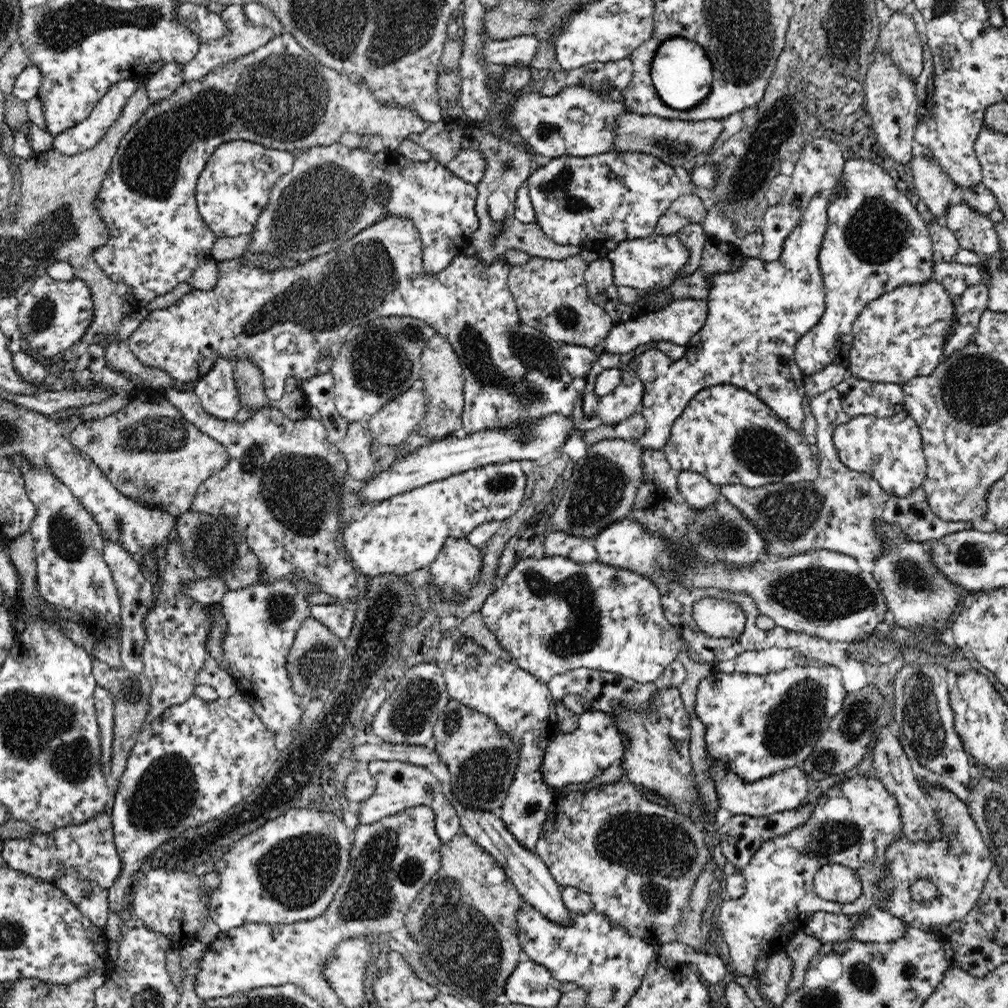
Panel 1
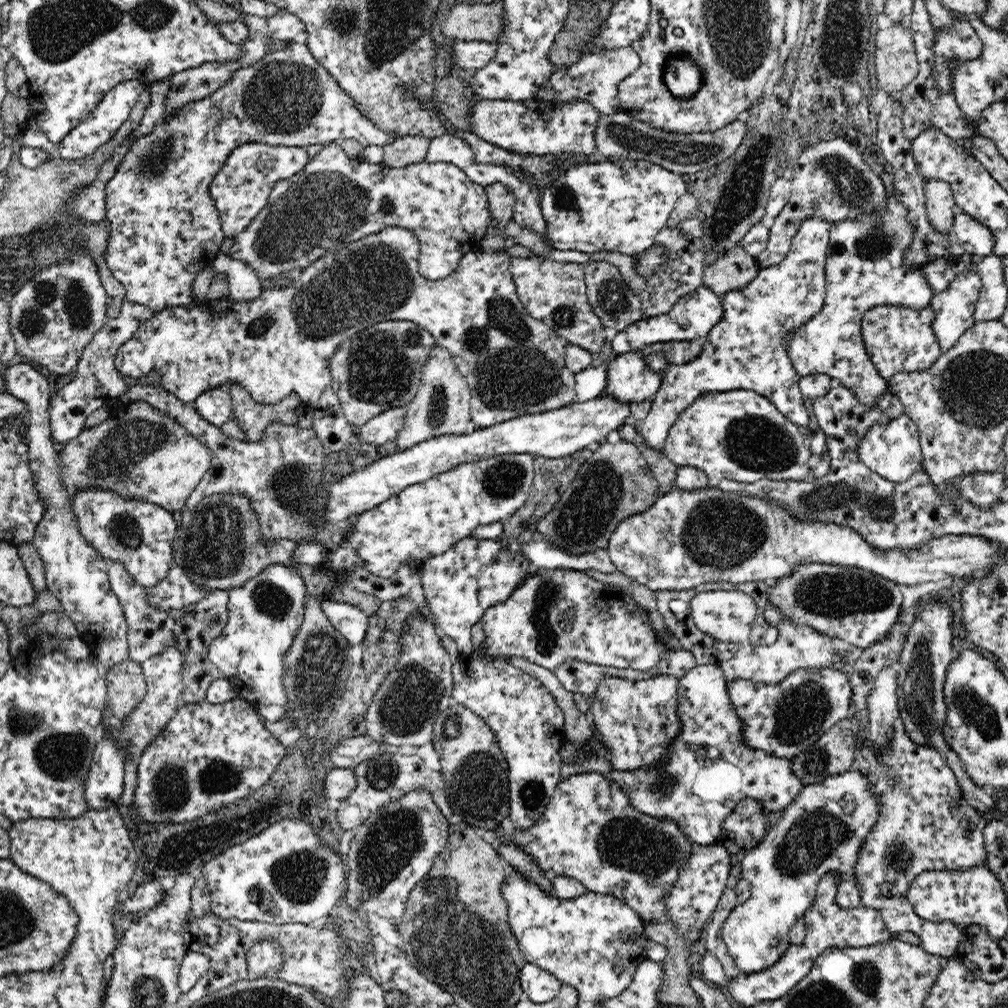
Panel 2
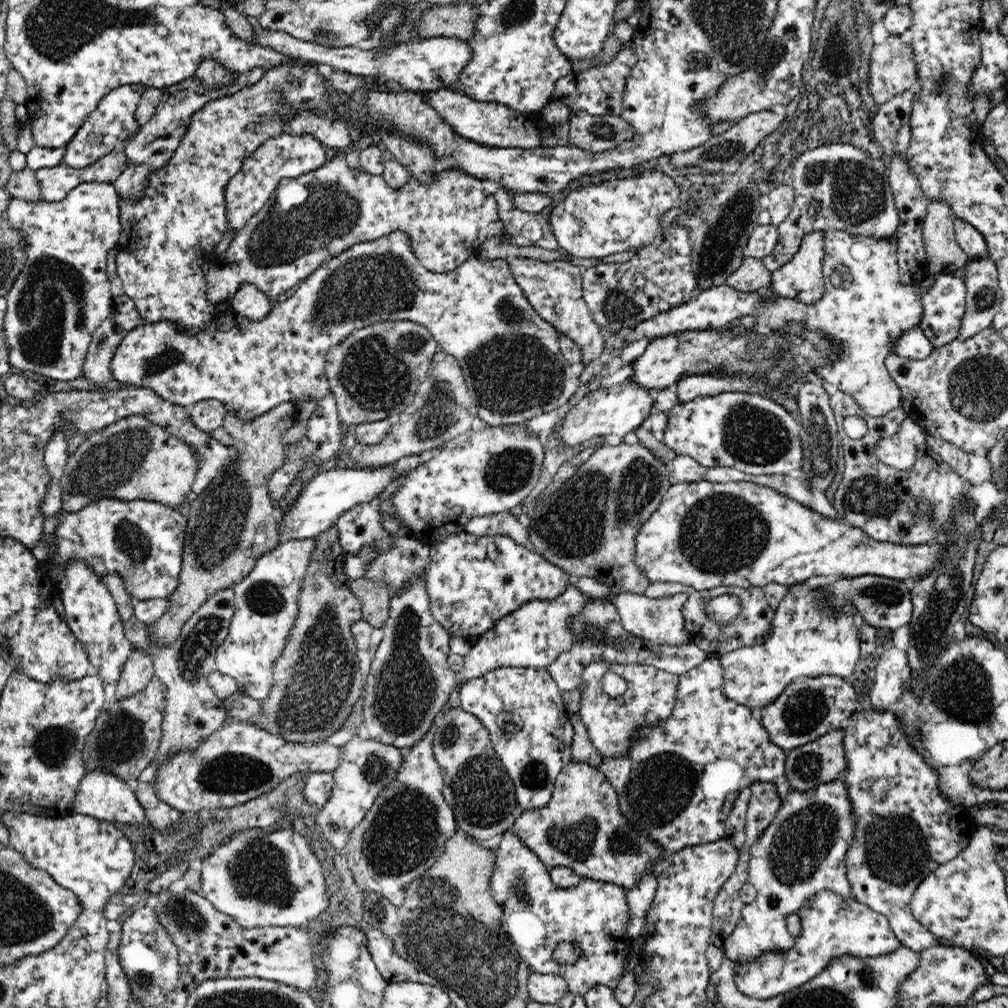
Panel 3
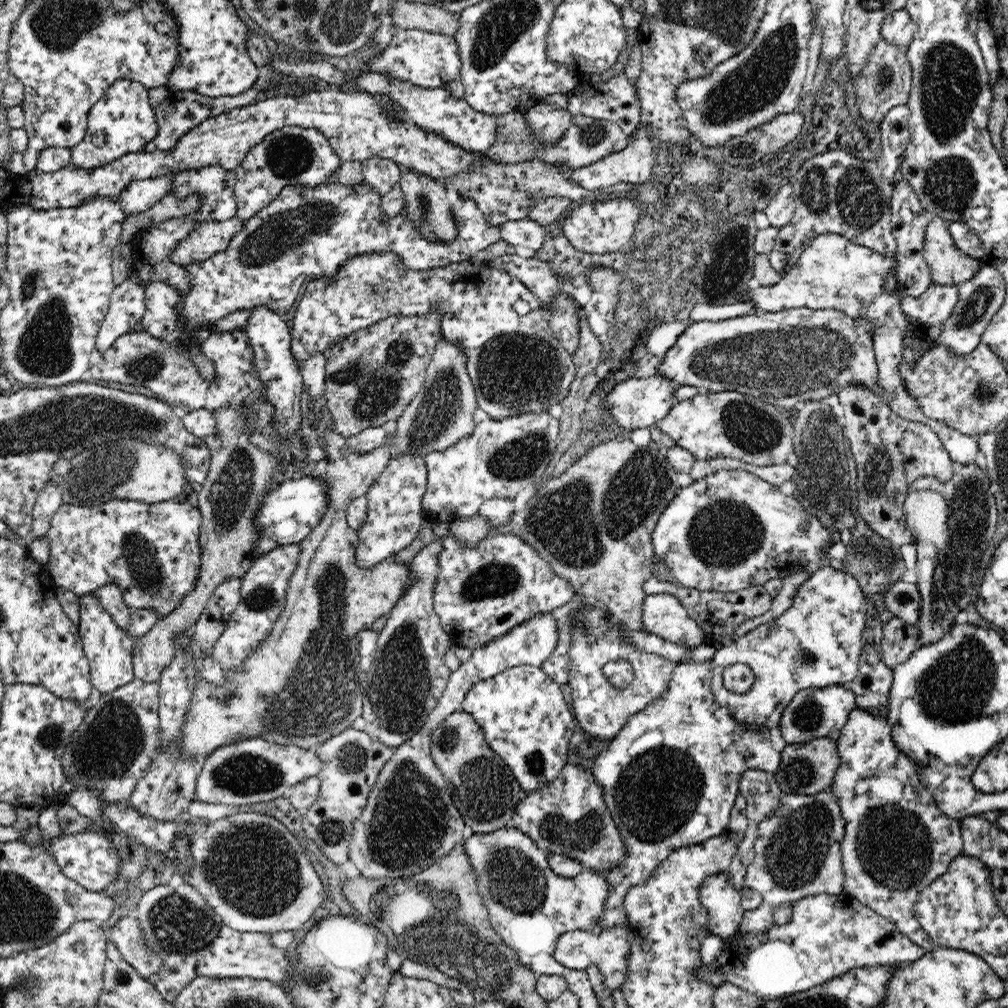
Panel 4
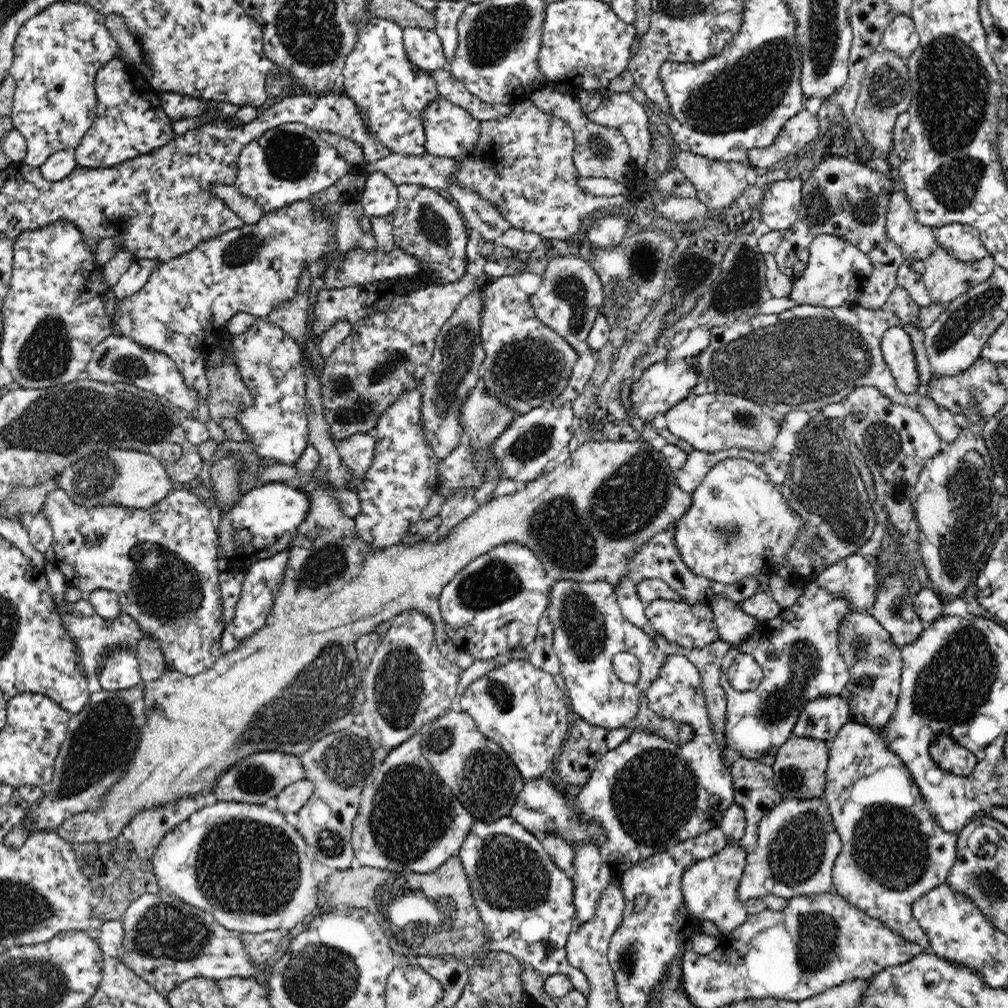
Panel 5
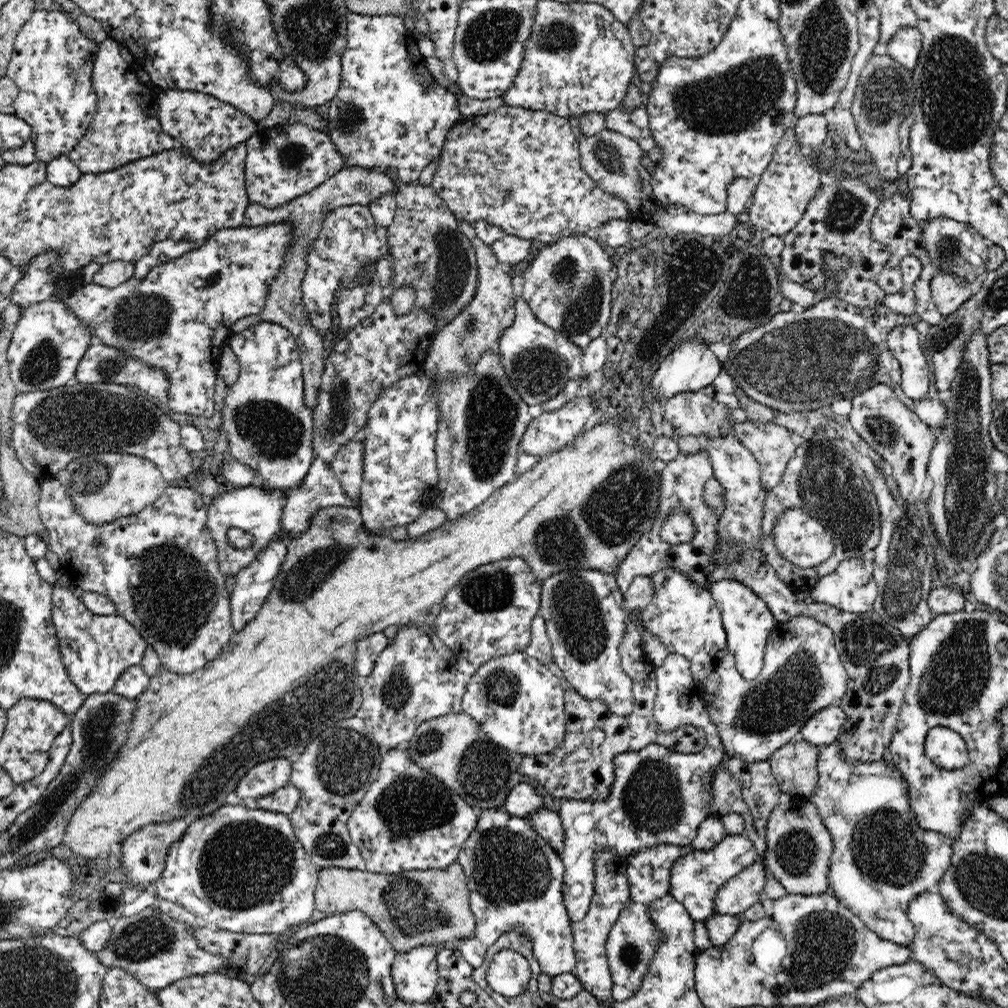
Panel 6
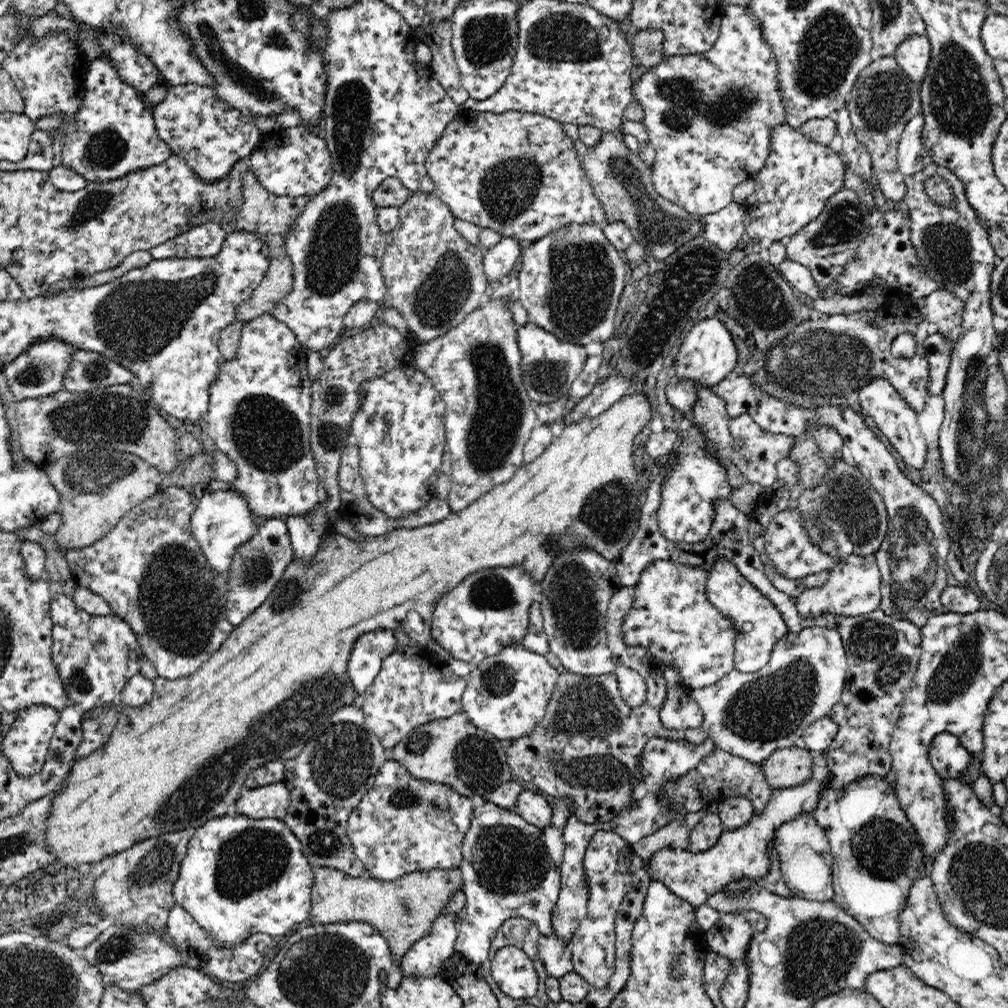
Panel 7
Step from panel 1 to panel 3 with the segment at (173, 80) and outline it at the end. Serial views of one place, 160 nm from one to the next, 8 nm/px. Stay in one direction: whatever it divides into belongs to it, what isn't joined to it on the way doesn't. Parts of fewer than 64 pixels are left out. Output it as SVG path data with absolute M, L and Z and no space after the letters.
M82 182L60 202L25 201L11 197L6 211L8 224L21 230L27 238L25 267L6 296L3 327L10 364L20 372L30 370L51 379L68 381L80 378L92 334L108 318L114 299L106 260L108 250L116 248L122 232L114 182Z

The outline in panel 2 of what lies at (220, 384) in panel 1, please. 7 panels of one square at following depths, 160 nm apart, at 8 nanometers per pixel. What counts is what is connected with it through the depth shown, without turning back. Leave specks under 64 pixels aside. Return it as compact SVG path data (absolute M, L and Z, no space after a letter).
M229 385L206 390L193 401L196 411L210 424L221 427L233 418L234 405Z

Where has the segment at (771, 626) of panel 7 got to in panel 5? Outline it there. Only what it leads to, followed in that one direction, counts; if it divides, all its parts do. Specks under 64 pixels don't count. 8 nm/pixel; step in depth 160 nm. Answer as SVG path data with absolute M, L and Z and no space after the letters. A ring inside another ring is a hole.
M714 595L710 601L719 638L729 642L734 649L754 632L757 625L760 626L756 617L744 613L740 607L736 607L735 602L726 600L724 595ZM740 654L728 667L727 677L735 691L754 690L763 678L762 667L750 654Z

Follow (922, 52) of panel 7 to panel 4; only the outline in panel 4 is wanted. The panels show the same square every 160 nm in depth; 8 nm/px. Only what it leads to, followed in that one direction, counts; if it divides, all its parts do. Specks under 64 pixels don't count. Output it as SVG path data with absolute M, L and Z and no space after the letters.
M905 8L886 14L881 24L882 39L889 44L904 48L913 40L916 30L917 27Z

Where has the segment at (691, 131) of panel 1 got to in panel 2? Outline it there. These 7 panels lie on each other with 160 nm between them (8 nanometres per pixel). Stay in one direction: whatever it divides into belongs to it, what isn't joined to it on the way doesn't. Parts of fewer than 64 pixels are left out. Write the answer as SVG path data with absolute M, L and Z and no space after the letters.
M620 110L616 114L602 115L595 130L597 150L603 156L618 156L624 159L646 160L680 175L698 173L708 166L720 164L720 160L732 156L746 136L747 123L737 119L718 130L678 134L654 128L647 122L636 120L630 113Z

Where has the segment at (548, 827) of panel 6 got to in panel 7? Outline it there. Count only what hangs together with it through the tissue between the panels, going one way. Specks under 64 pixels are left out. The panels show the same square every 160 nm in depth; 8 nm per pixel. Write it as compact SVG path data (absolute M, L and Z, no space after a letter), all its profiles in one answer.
M524 785L524 790L518 795L514 812L518 813L528 824L543 829L551 825L552 807L537 790Z

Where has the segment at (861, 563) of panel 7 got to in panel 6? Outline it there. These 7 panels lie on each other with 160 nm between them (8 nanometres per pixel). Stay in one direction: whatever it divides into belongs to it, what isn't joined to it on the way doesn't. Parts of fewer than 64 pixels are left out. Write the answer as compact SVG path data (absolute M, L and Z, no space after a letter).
M863 557L846 558L838 564L838 568L830 574L825 574L809 590L809 601L814 603L826 603L830 606L854 613L863 613L873 610L873 604L878 592L877 581L873 577L872 561L864 560Z

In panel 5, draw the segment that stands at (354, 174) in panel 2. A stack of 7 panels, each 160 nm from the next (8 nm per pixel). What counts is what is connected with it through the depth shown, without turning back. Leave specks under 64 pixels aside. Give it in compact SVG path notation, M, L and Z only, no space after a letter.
M311 199L298 200L282 206L264 216L254 224L229 230L220 237L201 242L194 250L173 258L170 262L160 263L149 276L148 282L136 293L119 304L119 309L110 297L107 311L113 318L114 333L134 339L134 342L159 350L167 354L180 370L186 385L196 389L200 395L209 395L209 385L204 366L210 354L216 350L218 341L226 337L226 322L238 314L248 312L258 318L266 318L274 309L286 301L296 298L301 292L301 276L312 264L324 260L326 267L322 275L324 288L343 289L362 283L374 283L387 278L400 276L415 277L425 268L425 262L416 258L401 246L395 246L390 252L379 248L364 250L361 246L352 246L346 252L339 252L337 245L337 225L325 208L315 208Z

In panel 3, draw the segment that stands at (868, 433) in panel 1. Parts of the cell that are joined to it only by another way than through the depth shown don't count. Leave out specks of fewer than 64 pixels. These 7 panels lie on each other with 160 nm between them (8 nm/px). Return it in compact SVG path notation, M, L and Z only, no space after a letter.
M907 417L896 430L896 435L882 438L875 447L878 461L900 471L912 470L919 452L927 451L927 434L918 423Z

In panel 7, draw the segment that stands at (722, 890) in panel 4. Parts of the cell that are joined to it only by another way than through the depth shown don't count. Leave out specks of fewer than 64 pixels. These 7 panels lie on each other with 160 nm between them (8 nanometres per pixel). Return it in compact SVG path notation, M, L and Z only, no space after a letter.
M822 754L814 755L811 779L794 788L774 789L768 804L759 815L753 815L748 824L726 830L708 850L696 853L684 849L663 848L650 858L650 873L654 881L662 882L673 894L689 902L694 908L707 905L708 898L722 891L730 882L741 878L766 876L769 872L768 846L774 844L774 830L786 820L796 818L800 812L813 812L820 788L830 779L827 760Z

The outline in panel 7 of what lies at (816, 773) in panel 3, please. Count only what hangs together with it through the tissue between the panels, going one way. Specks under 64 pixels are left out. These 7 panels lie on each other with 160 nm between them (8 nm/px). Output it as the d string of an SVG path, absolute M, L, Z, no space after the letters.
M801 744L775 750L761 763L767 783L774 789L807 783L813 773L814 755Z

